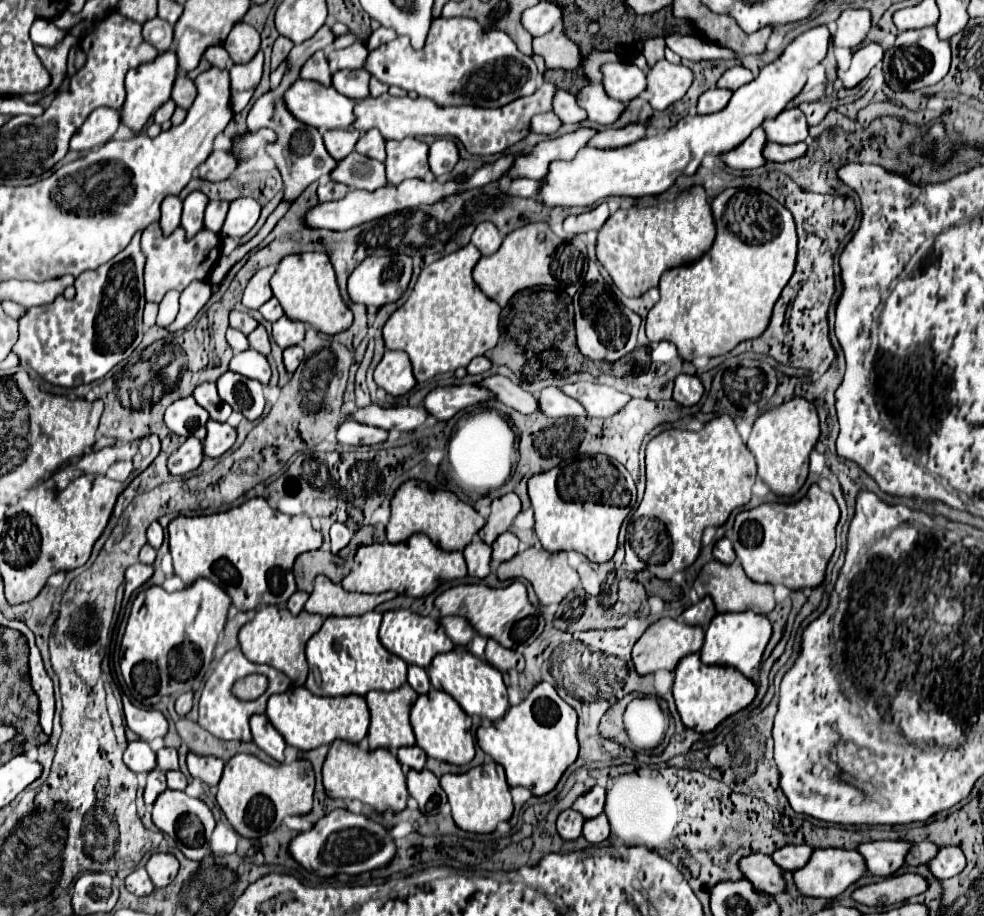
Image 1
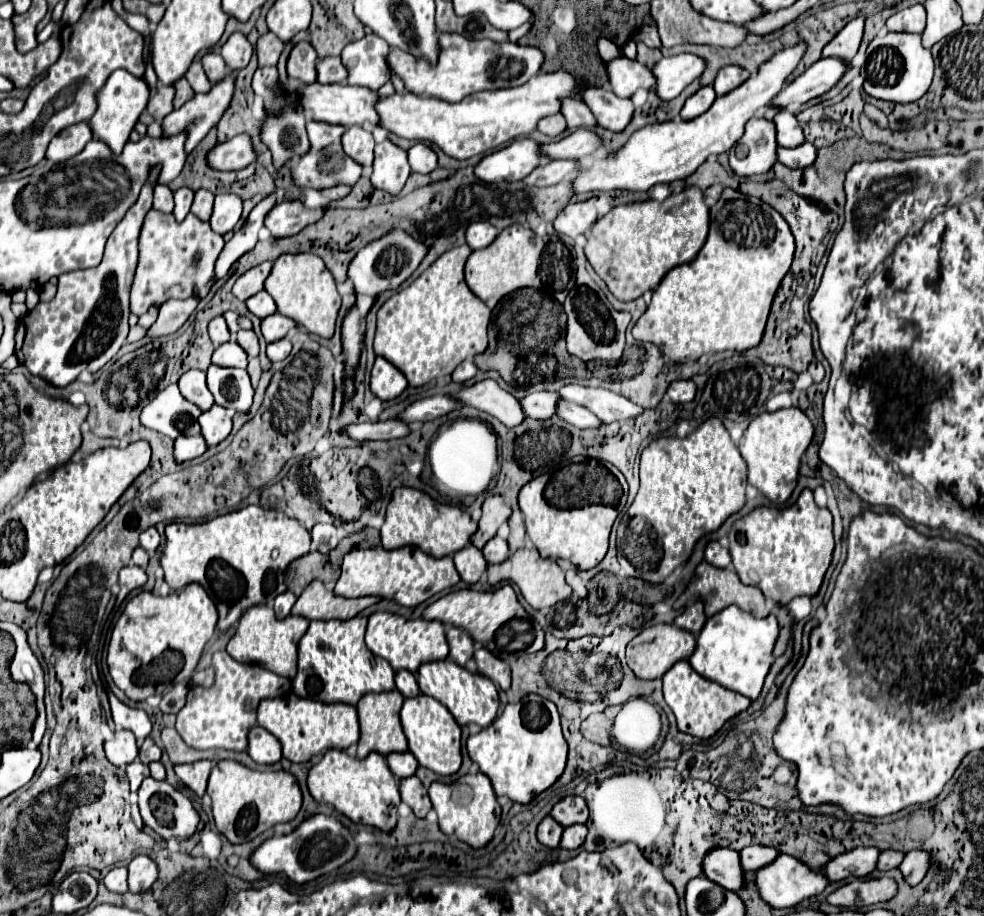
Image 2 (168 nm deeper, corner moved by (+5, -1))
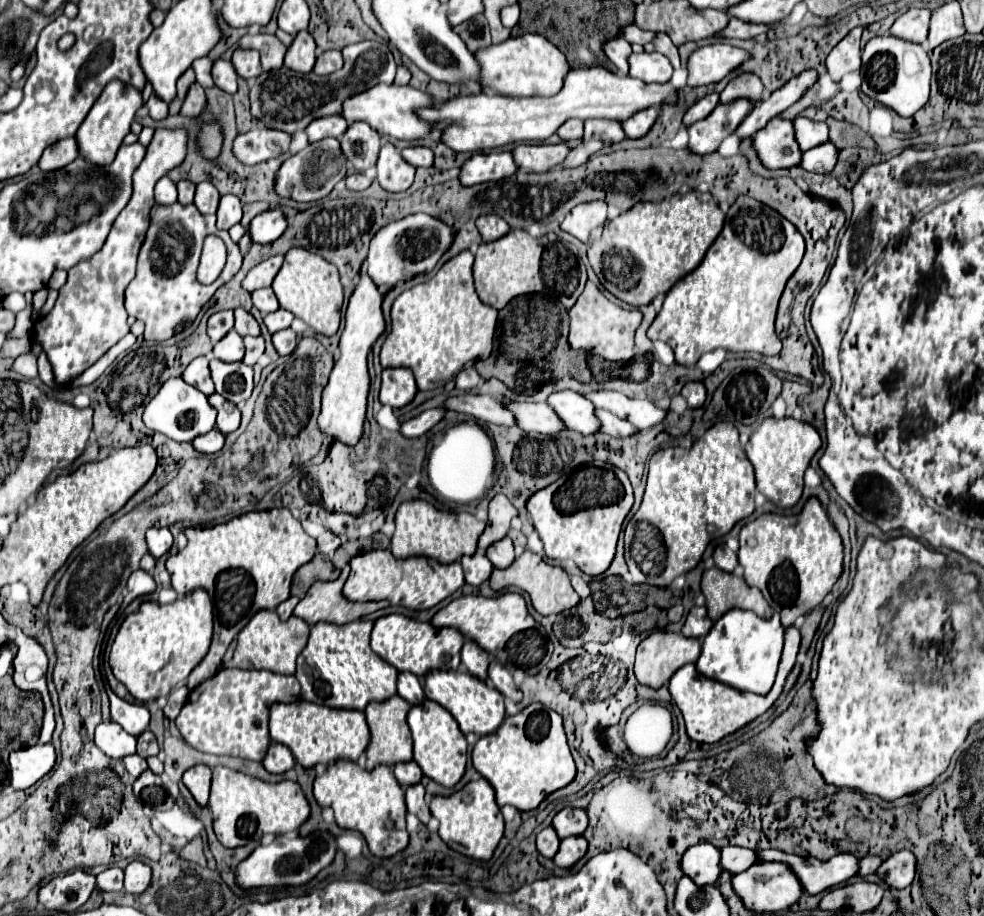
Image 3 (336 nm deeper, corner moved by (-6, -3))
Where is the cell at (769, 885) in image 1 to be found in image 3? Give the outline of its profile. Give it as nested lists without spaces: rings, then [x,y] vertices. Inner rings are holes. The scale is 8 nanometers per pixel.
[[[698,843],[684,851],[680,859],[680,869],[696,885],[712,885],[720,871],[720,849],[710,843]]]

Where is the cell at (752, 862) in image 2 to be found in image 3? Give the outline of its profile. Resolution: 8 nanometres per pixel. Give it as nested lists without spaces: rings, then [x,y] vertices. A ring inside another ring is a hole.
[[[722,847],[720,849],[720,867],[732,875],[746,871],[754,863],[756,859],[752,859],[752,849],[744,849],[744,847]]]

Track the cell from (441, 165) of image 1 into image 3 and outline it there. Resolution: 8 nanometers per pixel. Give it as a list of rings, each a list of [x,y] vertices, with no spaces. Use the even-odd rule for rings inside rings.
[[[422,145],[406,147],[400,151],[400,155],[414,167],[432,167],[432,161],[434,161],[434,153]]]

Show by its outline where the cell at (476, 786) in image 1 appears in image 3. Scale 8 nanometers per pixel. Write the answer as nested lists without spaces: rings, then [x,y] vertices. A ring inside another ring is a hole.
[[[486,779],[472,781],[464,785],[460,791],[448,795],[448,797],[432,797],[430,801],[430,811],[432,817],[440,821],[438,835],[440,839],[454,851],[478,859],[478,861],[488,861],[498,845],[498,841],[504,835],[504,819],[498,809],[492,785],[486,783]]]

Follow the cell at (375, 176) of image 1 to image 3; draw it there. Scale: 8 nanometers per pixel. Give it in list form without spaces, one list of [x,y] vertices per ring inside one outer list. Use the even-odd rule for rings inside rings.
[[[332,137],[308,143],[302,151],[296,155],[290,155],[278,169],[276,179],[274,179],[274,191],[280,197],[294,199],[294,201],[316,201],[326,197],[338,181],[346,177],[346,159],[340,151],[340,143]]]

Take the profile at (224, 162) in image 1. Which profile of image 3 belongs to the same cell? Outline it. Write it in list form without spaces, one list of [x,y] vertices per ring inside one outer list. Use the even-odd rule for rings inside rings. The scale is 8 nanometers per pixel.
[[[254,129],[248,133],[240,133],[234,143],[236,157],[242,163],[256,165],[260,161],[266,161],[270,157],[276,157],[280,153],[288,151],[290,135],[284,131],[272,131],[272,129]]]

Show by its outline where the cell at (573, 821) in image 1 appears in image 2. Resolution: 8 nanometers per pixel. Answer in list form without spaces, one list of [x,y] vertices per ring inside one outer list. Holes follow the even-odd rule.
[[[547,815],[547,817],[539,823],[537,839],[539,839],[543,845],[547,845],[547,847],[555,849],[555,847],[559,845],[559,841],[561,841],[563,829],[565,829],[565,827],[561,827],[561,825],[551,817],[551,815]]]

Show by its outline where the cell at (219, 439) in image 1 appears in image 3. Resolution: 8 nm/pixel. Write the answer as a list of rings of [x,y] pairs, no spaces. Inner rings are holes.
[[[218,393],[210,395],[208,399],[210,399],[212,407],[216,407],[216,411],[218,411],[216,427],[218,427],[224,435],[230,433],[230,431],[234,431],[234,429],[238,429],[238,425],[240,425],[240,409],[238,409],[232,401],[224,399],[224,397],[218,395]]]

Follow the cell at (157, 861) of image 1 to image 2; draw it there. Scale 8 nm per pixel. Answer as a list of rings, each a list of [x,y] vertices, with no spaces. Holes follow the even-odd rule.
[[[137,855],[129,863],[129,891],[131,893],[143,893],[153,887],[153,883],[159,877],[157,863],[147,855]]]

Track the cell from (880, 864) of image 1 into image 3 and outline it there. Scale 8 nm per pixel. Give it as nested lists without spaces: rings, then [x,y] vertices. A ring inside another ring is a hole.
[[[778,849],[756,851],[756,861],[758,863],[778,861],[788,865],[790,871],[798,877],[802,891],[808,895],[816,895],[834,885],[844,883],[846,879],[856,875],[856,865],[858,865],[858,857],[850,853],[838,853],[828,861],[818,861],[814,857],[798,857]]]

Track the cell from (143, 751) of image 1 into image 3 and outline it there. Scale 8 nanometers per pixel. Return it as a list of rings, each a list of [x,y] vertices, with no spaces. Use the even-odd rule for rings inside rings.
[[[102,721],[94,731],[94,743],[112,759],[136,753],[136,737],[128,735],[118,723]]]

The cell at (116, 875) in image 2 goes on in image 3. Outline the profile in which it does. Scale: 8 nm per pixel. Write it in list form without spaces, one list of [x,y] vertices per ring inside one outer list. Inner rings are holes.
[[[110,867],[96,875],[96,887],[100,891],[122,891],[122,879],[124,871],[120,867]]]

